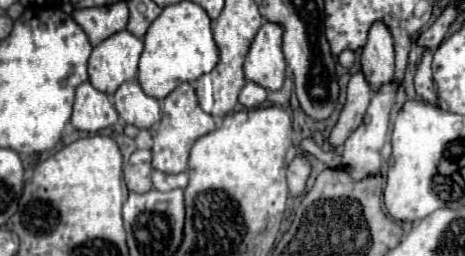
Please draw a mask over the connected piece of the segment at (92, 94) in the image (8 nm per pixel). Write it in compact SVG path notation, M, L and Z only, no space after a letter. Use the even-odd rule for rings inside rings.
M88 81L76 89L74 111L70 119L74 129L96 133L104 127L114 125L116 121L118 121L118 113L106 93L94 89Z

